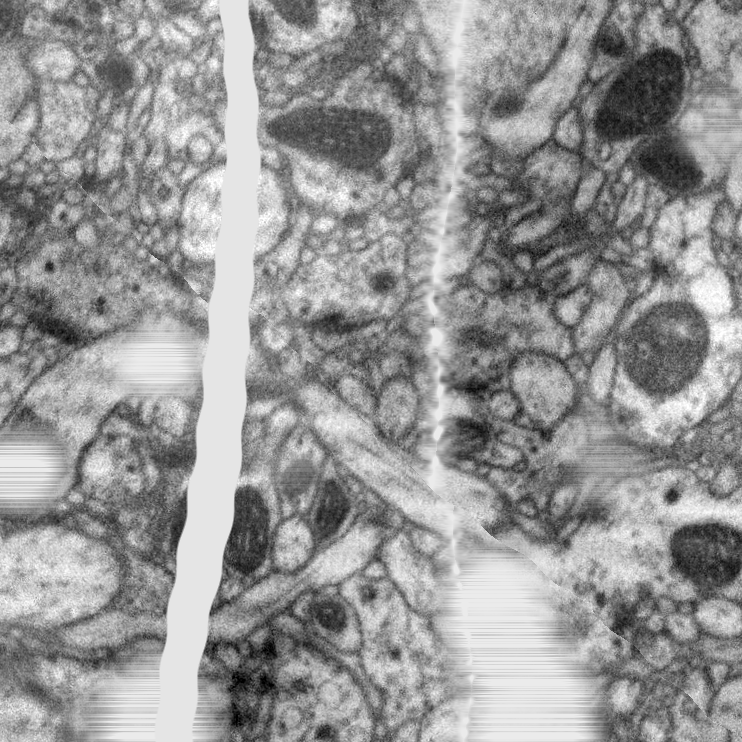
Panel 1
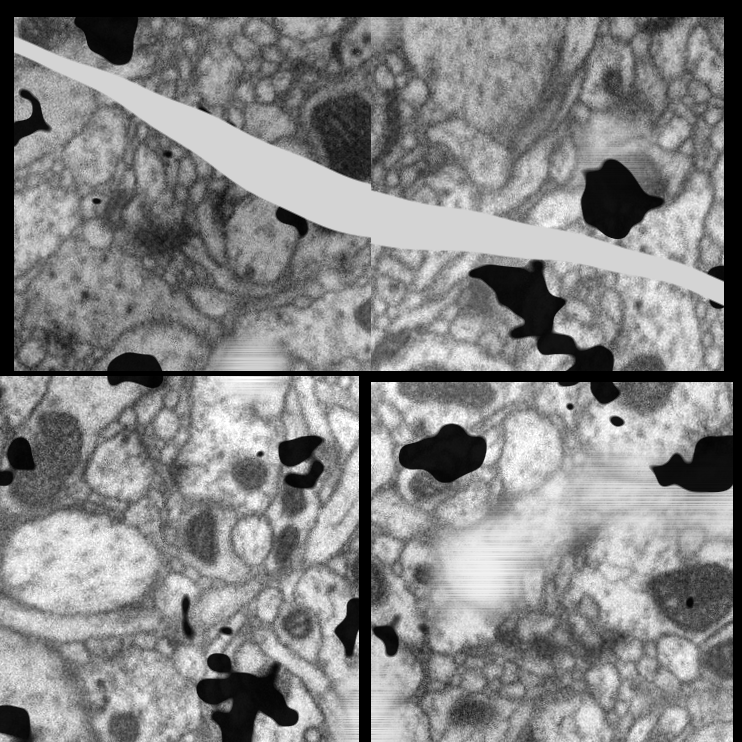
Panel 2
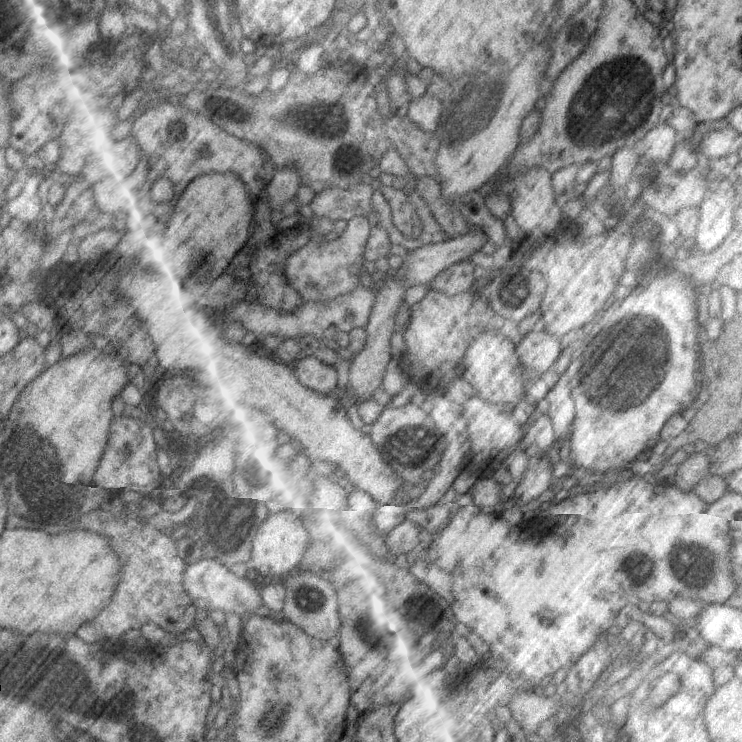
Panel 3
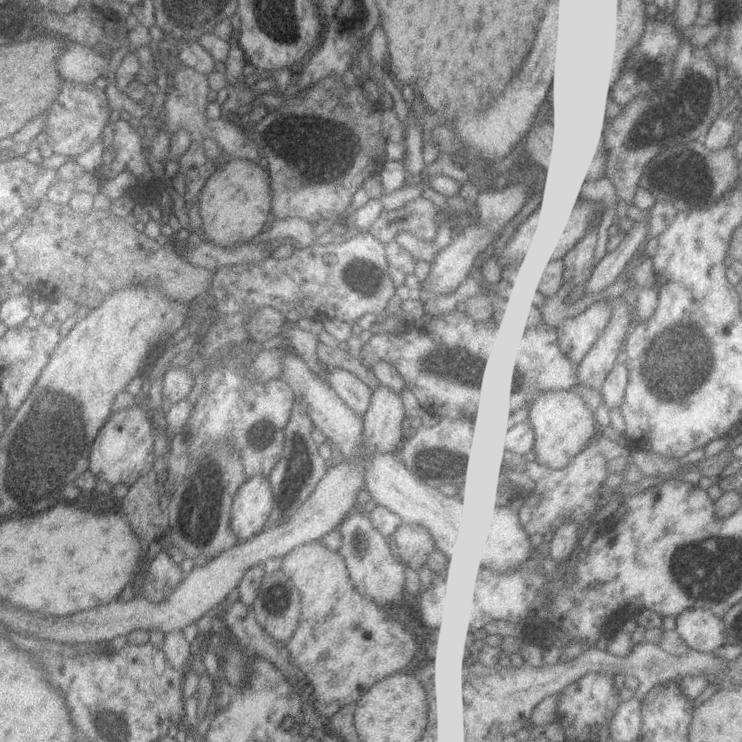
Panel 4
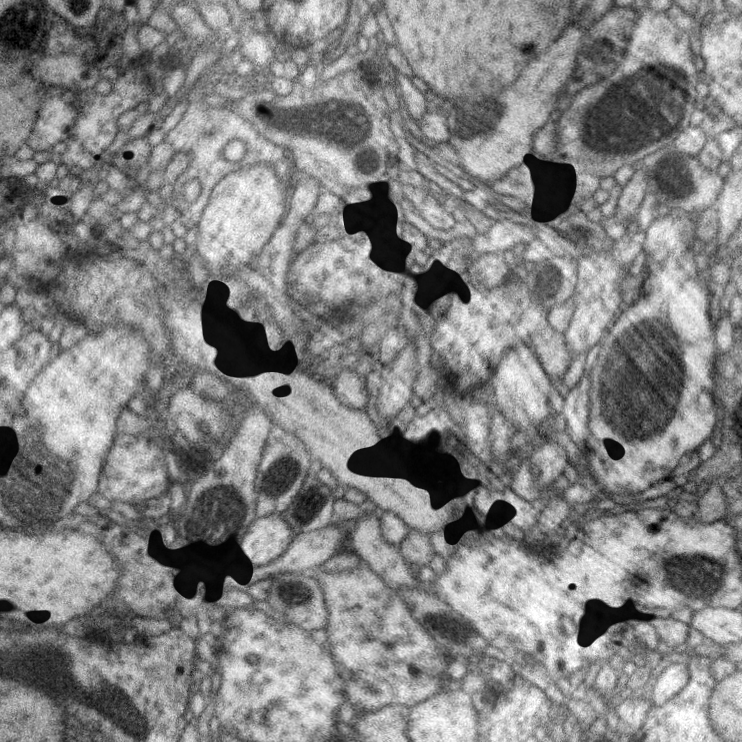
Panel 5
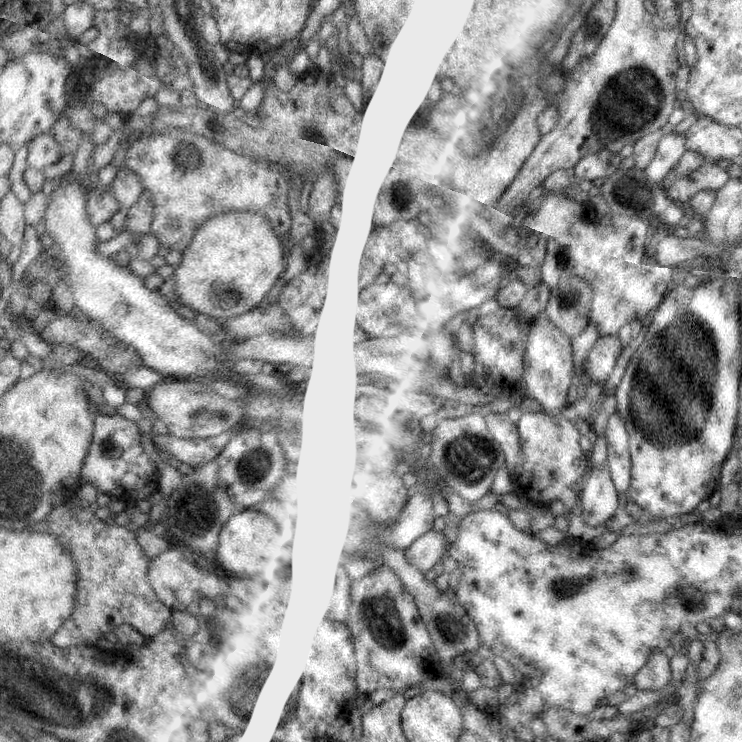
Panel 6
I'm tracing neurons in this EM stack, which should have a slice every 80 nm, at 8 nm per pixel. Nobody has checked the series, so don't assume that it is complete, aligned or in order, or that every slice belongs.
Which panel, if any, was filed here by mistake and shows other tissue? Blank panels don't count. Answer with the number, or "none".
none

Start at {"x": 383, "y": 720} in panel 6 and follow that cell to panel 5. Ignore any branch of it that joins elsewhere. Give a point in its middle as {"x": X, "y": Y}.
{"x": 381, "y": 732}

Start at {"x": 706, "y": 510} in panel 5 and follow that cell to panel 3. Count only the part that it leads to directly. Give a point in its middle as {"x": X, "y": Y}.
{"x": 696, "y": 468}

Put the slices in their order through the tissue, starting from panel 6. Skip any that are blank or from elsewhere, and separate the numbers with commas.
6, 3, 5, 1, 4, 2

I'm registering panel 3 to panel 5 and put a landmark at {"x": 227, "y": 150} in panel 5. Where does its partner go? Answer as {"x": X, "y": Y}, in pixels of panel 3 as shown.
{"x": 197, "y": 146}

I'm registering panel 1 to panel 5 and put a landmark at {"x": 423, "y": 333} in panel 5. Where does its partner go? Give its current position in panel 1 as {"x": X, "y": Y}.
{"x": 420, "y": 350}

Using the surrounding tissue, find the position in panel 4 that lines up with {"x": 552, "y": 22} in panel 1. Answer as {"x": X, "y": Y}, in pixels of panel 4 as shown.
{"x": 508, "y": 29}

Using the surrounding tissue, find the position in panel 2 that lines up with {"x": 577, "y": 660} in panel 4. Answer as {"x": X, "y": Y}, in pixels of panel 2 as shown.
{"x": 558, "y": 690}

